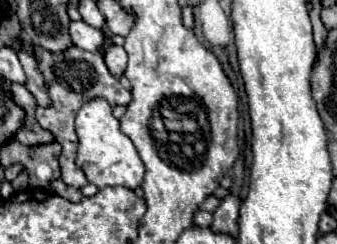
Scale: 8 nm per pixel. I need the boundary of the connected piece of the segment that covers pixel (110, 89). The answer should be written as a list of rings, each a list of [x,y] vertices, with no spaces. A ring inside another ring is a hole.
[[[33,46],[33,50],[35,50],[35,58],[37,58],[37,68],[41,70],[41,74],[45,78],[47,92],[49,92],[49,98],[51,98],[49,108],[37,106],[37,122],[43,128],[47,128],[55,136],[55,140],[63,146],[63,182],[67,186],[73,186],[73,188],[83,188],[87,184],[87,178],[83,178],[81,170],[75,166],[77,134],[75,134],[73,120],[75,120],[79,108],[85,106],[93,98],[105,98],[109,104],[127,106],[129,100],[131,100],[131,94],[107,70],[101,52],[85,52],[85,50],[77,48],[77,46],[69,46],[63,52],[63,56],[57,54],[57,52],[43,50],[39,46]]]

